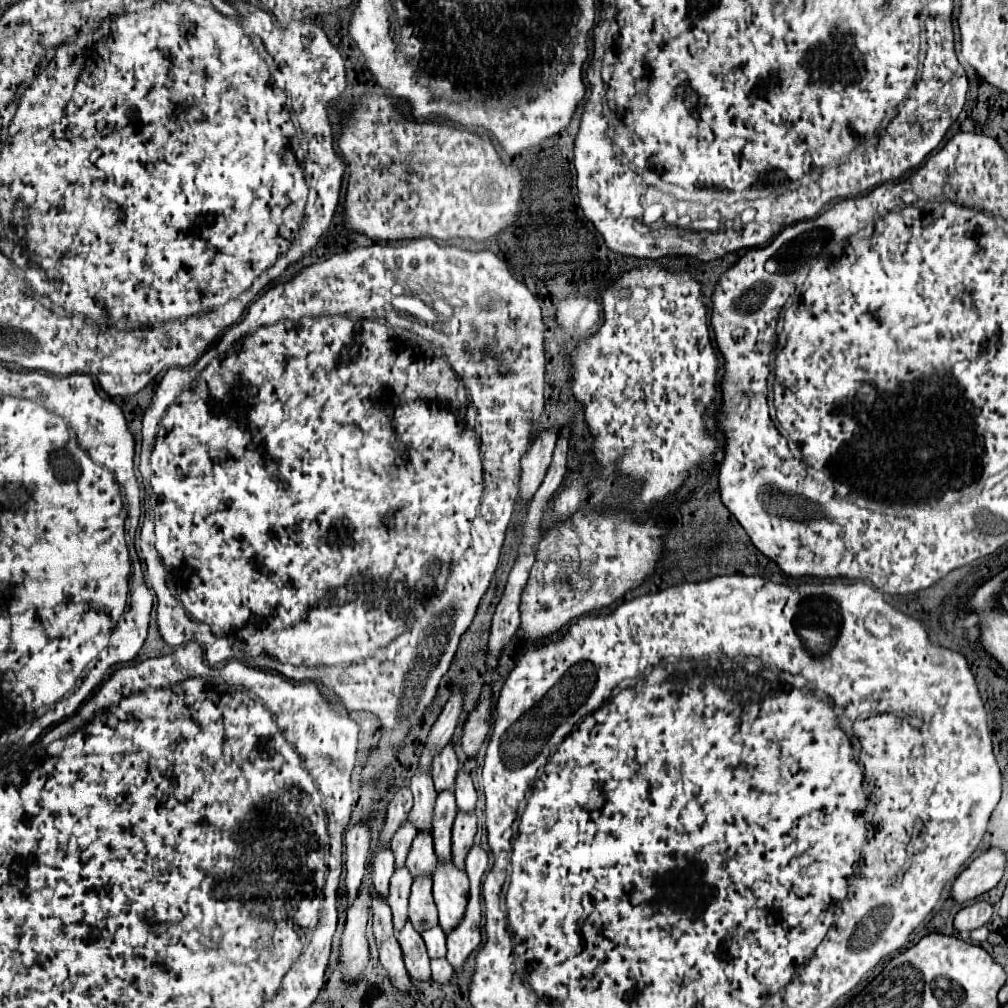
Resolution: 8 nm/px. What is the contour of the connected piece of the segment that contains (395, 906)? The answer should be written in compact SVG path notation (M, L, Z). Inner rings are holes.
M400 867L394 871L390 879L390 891L388 891L388 905L392 909L394 917L394 929L400 931L402 925L408 919L408 895L410 895L410 885L412 885L412 875L408 867Z

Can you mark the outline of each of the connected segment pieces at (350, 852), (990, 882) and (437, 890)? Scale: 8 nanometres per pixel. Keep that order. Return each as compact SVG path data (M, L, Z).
M364 823L352 827L346 833L346 899L348 905L358 899L360 883L366 875L366 861L370 857L372 833Z
M990 847L982 855L978 855L954 881L952 885L952 897L958 903L972 901L978 895L994 889L1006 869L1006 855L998 847Z
M438 859L434 869L434 901L440 915L440 925L450 933L462 919L468 903L468 877L456 867L454 859Z

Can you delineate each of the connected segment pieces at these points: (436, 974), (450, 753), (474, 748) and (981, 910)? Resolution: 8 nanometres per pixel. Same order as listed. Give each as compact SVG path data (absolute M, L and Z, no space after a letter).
M432 959L432 979L438 983L448 983L448 979L452 977L454 969L448 963L448 959Z
M448 743L444 751L436 753L432 759L432 777L434 785L438 791L452 789L454 787L454 777L458 771L458 757L454 751L454 745Z
M488 681L484 687L484 693L476 705L476 709L468 715L466 723L464 723L464 735L462 735L462 747L466 751L468 757L476 757L480 745L484 743L488 729L490 729L490 689L488 689Z
M976 901L968 907L962 907L954 919L954 927L958 931L972 931L978 929L982 925L986 925L992 919L994 913L994 905L986 903L986 901Z

